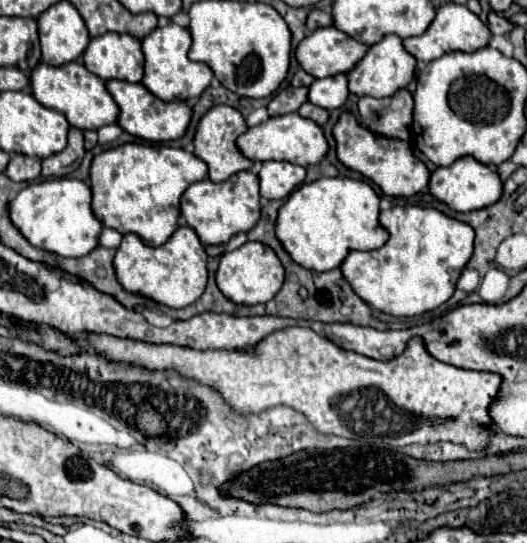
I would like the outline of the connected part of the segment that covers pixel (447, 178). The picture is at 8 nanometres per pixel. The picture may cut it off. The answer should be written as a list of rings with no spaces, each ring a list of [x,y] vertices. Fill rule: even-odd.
[[[463,156],[463,158],[455,160],[451,166],[437,168],[435,172],[431,172],[429,194],[435,196],[439,202],[447,204],[451,210],[469,212],[469,210],[479,210],[479,208],[495,204],[499,200],[499,196],[503,194],[503,182],[497,176],[497,172],[491,170],[489,166],[477,162],[471,156]]]

